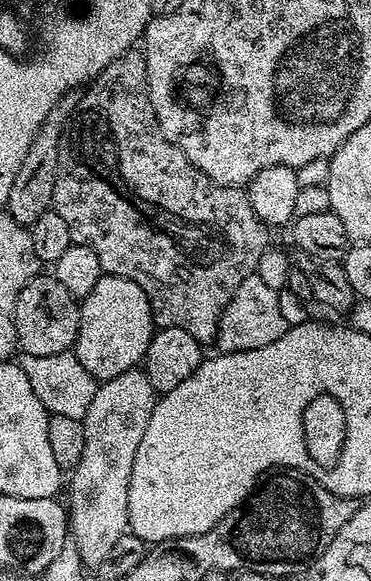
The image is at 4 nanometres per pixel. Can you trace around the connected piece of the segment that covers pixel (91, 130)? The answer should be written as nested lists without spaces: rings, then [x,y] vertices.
[[[139,49],[126,51],[121,57],[117,57],[117,61],[113,61],[100,75],[96,75],[90,86],[80,94],[79,104],[75,106],[71,118],[67,120],[67,125],[63,129],[61,145],[57,153],[57,177],[53,185],[51,201],[53,210],[64,219],[65,225],[69,225],[69,237],[72,243],[80,243],[93,249],[93,253],[97,253],[97,261],[101,261],[101,269],[104,273],[137,281],[137,285],[145,289],[145,297],[151,306],[151,317],[155,321],[156,328],[185,329],[185,333],[189,333],[189,337],[193,337],[200,345],[215,343],[225,305],[229,305],[233,293],[237,293],[237,285],[241,285],[245,277],[258,272],[261,257],[269,249],[267,243],[269,228],[257,217],[257,213],[253,213],[253,205],[249,205],[246,190],[238,186],[222,187],[221,184],[213,182],[209,176],[201,173],[201,169],[197,169],[197,165],[188,161],[185,153],[170,143],[160,131],[147,92],[147,58]]]

